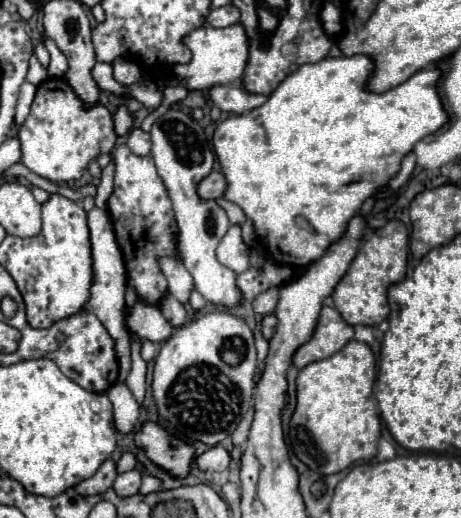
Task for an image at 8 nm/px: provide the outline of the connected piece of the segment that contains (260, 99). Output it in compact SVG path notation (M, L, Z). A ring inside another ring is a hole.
M220 84L208 90L210 100L224 112L234 112L234 114L244 114L252 108L262 106L268 96L266 94L246 94L238 88L238 84Z

